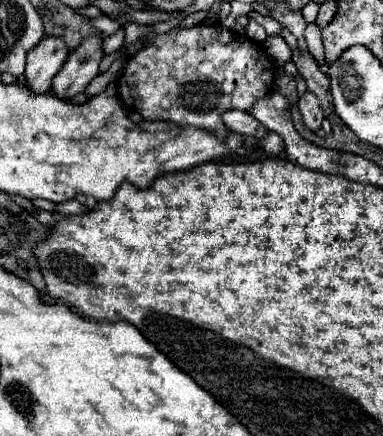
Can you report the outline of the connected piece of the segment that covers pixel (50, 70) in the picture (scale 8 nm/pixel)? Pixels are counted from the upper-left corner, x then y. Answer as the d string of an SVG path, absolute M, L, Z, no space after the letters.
M44 37L26 57L26 87L30 93L48 93L54 75L62 69L68 49L58 37Z

